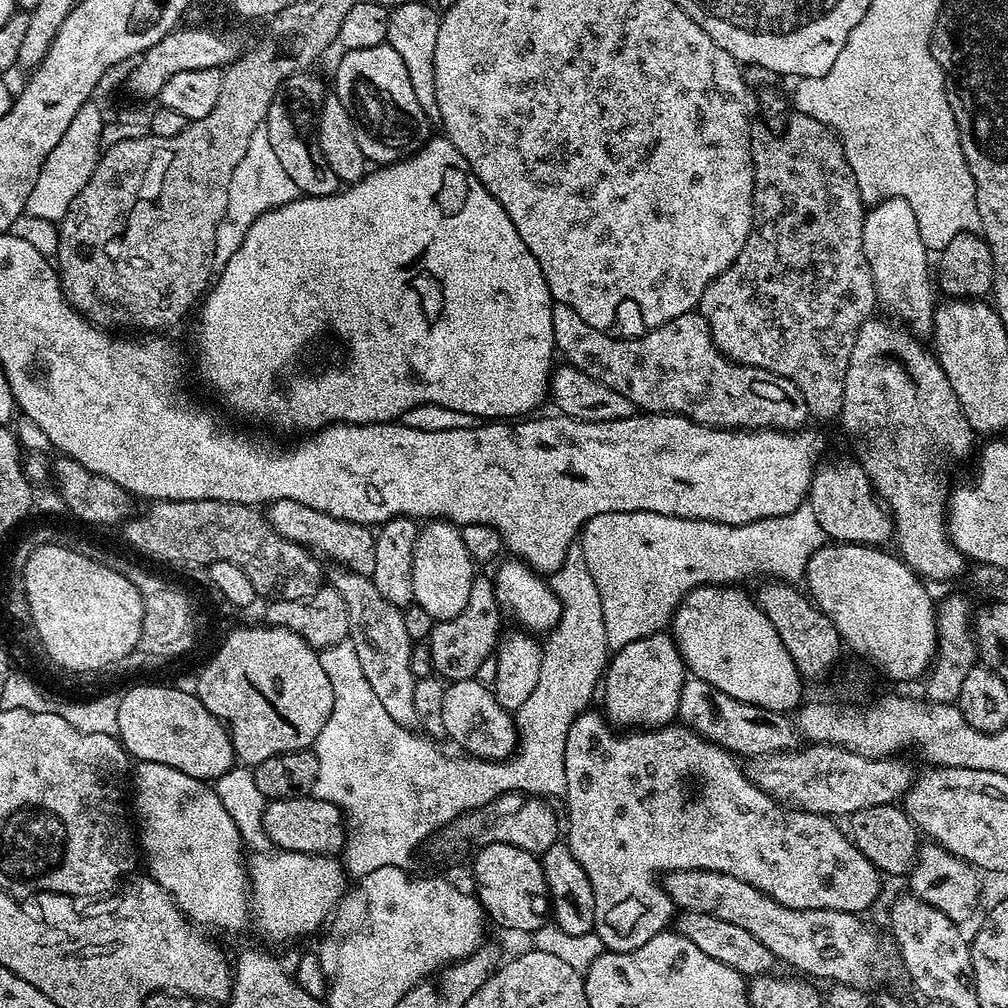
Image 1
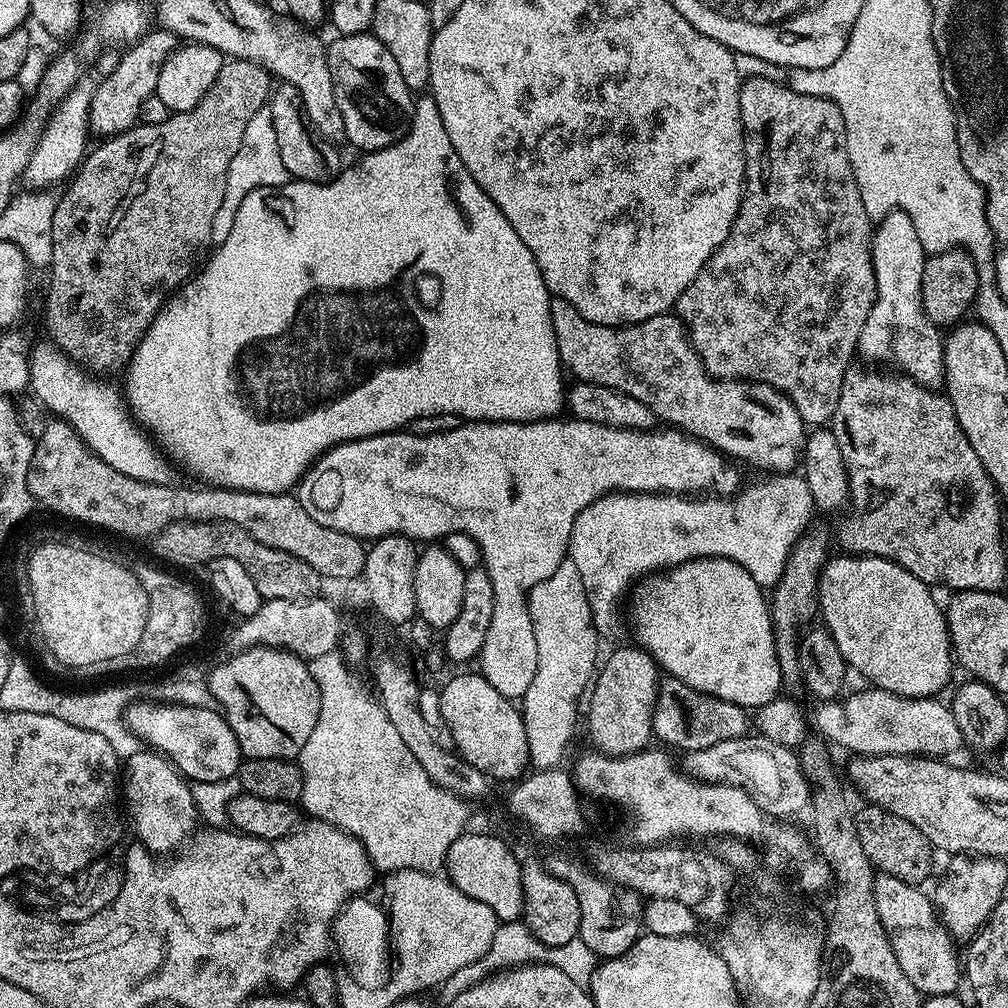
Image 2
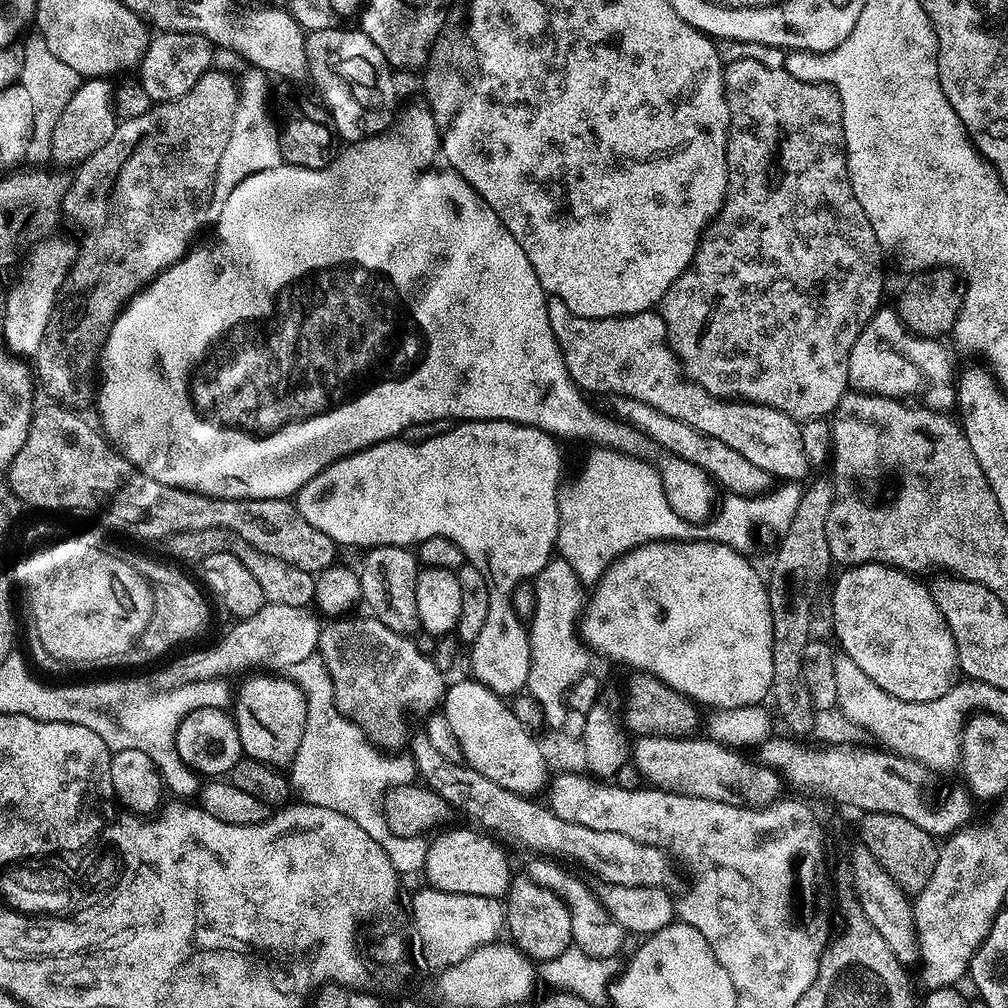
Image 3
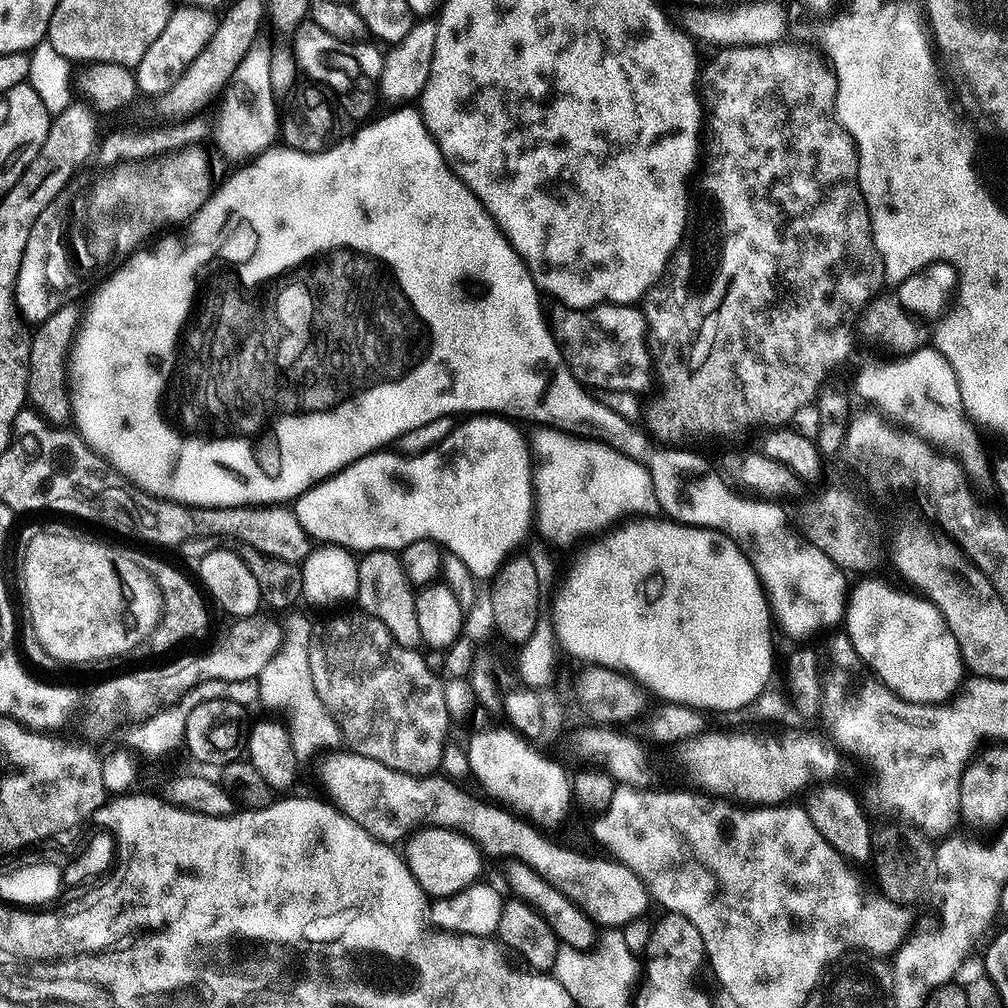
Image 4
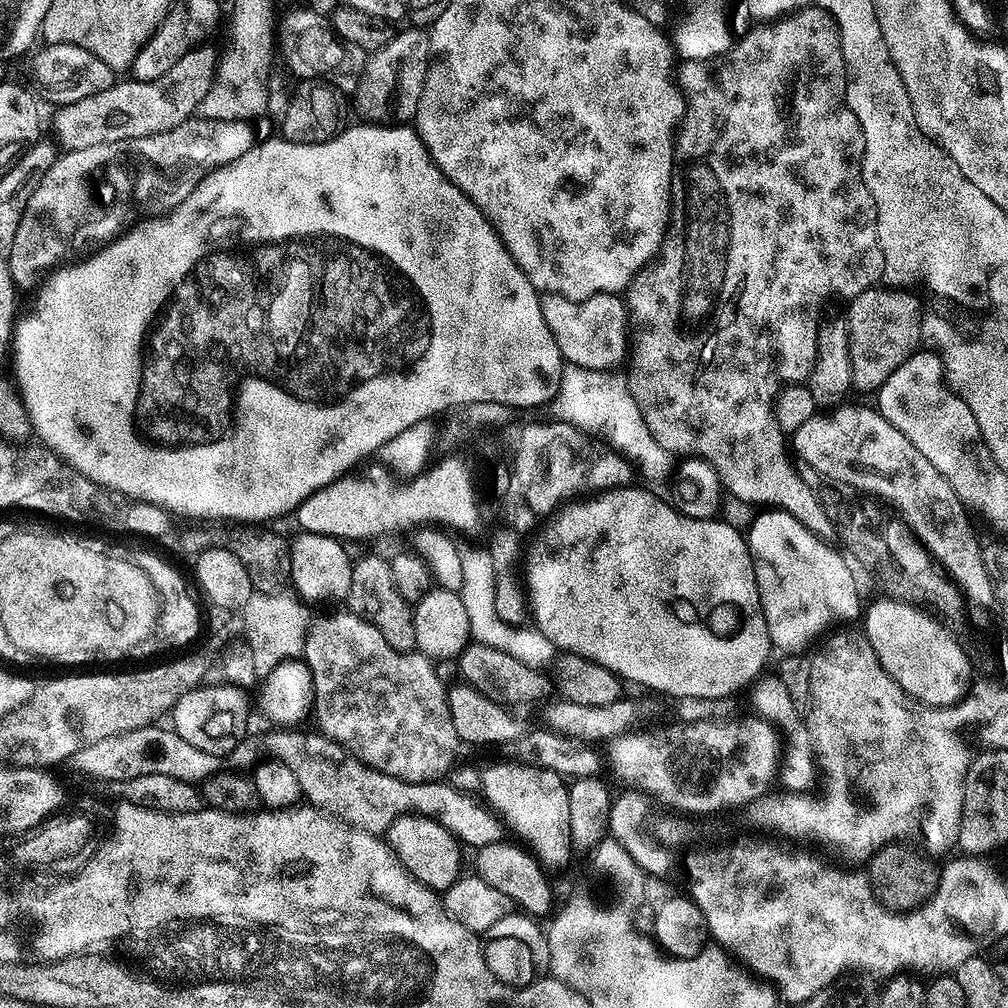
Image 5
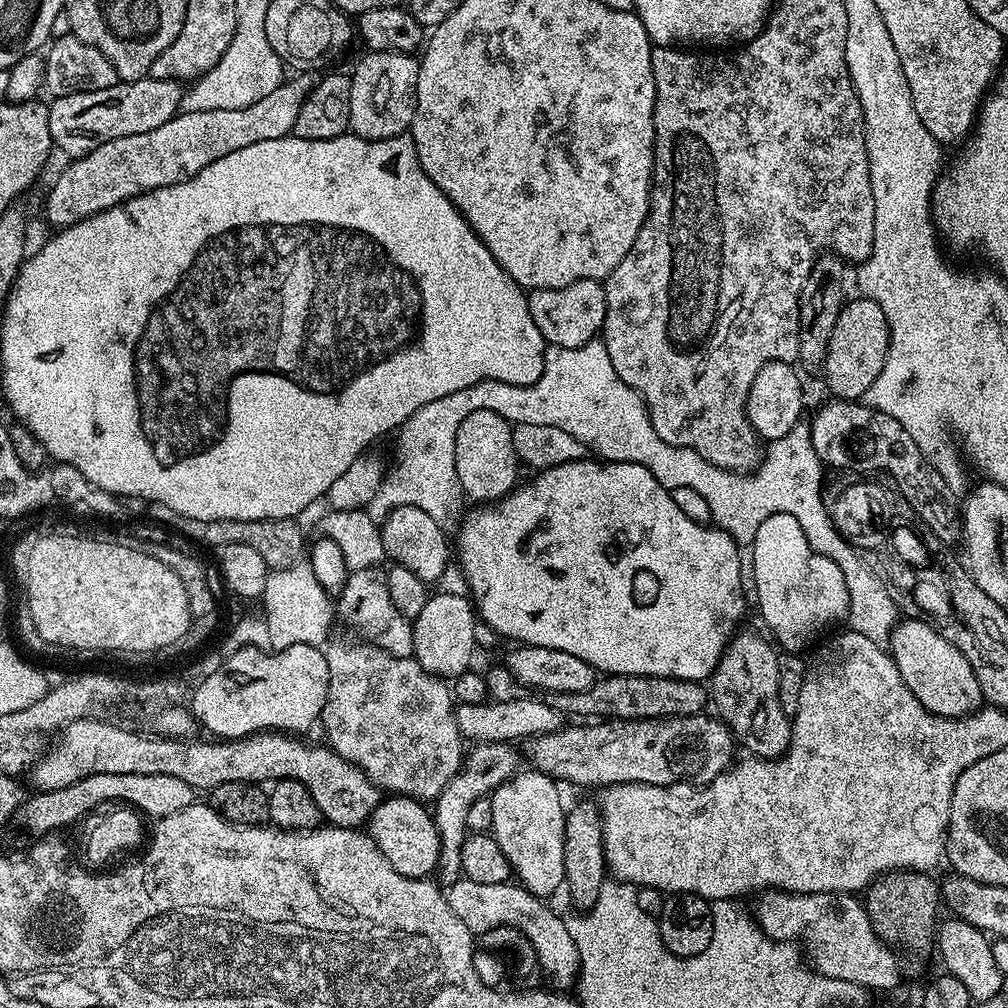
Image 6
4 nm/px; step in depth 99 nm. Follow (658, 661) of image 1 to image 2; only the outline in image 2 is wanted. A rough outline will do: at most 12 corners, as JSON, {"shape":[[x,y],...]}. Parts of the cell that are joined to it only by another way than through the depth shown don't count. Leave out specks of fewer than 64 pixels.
{"shape":[[639,646],[599,665],[588,732],[607,756],[653,739],[662,672]]}

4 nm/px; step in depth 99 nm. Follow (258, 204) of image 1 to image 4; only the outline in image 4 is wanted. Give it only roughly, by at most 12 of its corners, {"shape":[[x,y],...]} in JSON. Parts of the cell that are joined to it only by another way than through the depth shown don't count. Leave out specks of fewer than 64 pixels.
{"shape":[[267,43],[219,97],[214,142],[247,162],[277,143]]}

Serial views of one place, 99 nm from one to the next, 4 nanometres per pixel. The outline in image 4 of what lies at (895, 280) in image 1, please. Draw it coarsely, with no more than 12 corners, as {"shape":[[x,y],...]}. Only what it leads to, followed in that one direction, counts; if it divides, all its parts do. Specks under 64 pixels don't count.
{"shape":[[934,346],[857,374],[893,425],[992,480],[950,362]]}

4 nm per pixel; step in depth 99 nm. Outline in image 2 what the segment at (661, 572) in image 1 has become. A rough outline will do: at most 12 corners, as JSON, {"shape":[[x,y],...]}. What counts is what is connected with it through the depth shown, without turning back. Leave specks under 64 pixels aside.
{"shape":[[803,475],[731,498],[610,492],[567,559],[601,641],[641,578],[729,560],[768,590],[814,505]]}

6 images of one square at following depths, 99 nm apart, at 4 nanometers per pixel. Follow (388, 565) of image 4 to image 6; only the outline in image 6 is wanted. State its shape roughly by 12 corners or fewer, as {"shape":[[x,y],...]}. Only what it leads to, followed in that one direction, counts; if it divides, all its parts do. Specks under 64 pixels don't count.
{"shape":[[349,571],[335,611],[357,637],[412,656],[414,634],[386,572]]}

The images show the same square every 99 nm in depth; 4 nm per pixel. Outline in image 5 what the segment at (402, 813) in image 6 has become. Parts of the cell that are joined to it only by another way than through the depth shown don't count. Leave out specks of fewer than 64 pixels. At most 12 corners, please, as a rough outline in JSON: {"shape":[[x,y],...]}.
{"shape":[[400,816],[386,843],[437,894],[462,875],[460,841],[430,818]]}

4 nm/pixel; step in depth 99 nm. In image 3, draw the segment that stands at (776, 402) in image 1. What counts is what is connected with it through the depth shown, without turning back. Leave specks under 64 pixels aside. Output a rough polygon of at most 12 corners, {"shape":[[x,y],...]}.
{"shape":[[659,311],[548,317],[588,394],[648,403],[803,481],[800,424],[686,379]]}

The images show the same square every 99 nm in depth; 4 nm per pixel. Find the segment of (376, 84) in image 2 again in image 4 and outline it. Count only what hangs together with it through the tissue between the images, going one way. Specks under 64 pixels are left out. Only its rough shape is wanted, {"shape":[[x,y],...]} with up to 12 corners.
{"shape":[[298,26],[299,71],[345,106],[367,106],[384,65],[375,43]]}

